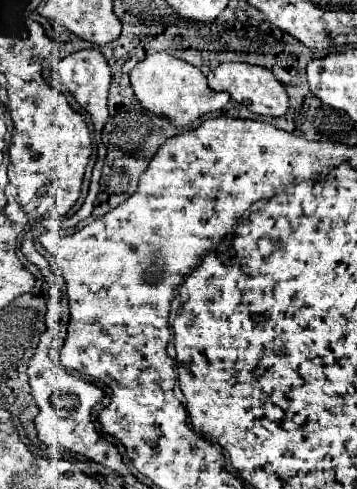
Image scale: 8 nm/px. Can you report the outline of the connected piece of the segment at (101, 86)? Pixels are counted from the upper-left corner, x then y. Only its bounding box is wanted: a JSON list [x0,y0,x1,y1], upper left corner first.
[56,50,110,130]

